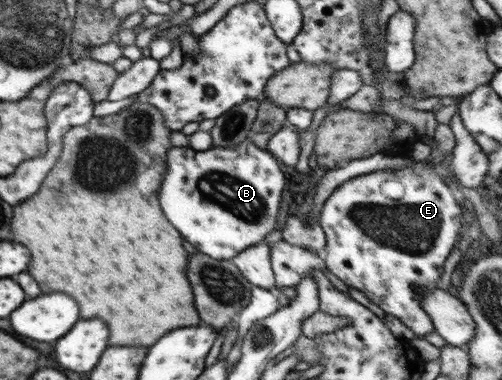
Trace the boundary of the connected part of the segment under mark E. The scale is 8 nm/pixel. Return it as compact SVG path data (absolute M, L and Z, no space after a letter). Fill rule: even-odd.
M410 157L410 162L407 165L404 165L404 167L400 167L399 169L390 169L389 171L374 171L373 173L365 173L361 174L360 176L354 177L353 179L347 180L346 183L342 183L333 193L327 198L327 201L323 204L322 210L320 211L320 217L319 217L319 222L320 226L323 228L323 231L325 232L326 235L326 247L325 247L325 261L326 261L326 267L331 271L331 273L334 273L337 275L341 281L344 281L349 287L359 289L365 293L368 298L379 305L385 313L389 315L393 315L397 317L397 319L400 319L407 325L409 329L413 330L413 333L416 337L423 337L424 335L427 335L428 333L431 333L434 331L433 327L433 322L431 321L431 318L427 315L427 312L422 308L422 303L420 303L420 297L428 291L432 291L432 289L435 289L439 285L439 279L441 277L441 273L443 273L443 263L445 263L445 259L449 257L449 253L451 253L451 250L453 249L453 245L455 245L455 242L458 241L459 237L459 230L461 229L461 222L462 222L462 215L461 215L461 206L459 206L458 201L455 200L454 196L454 190L451 189L449 184L447 184L445 178L442 176L442 173L440 171L440 167L433 167L433 166L428 166L427 161L429 158L425 160L415 160Z

